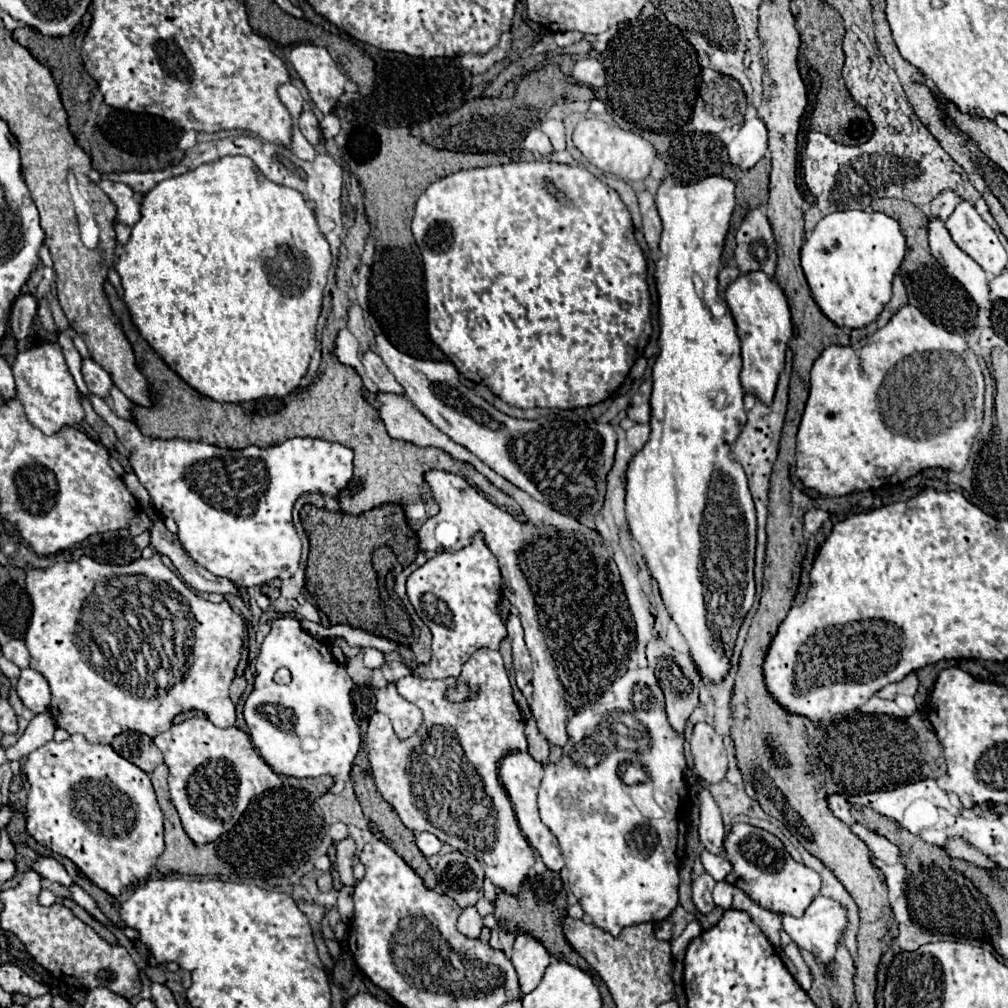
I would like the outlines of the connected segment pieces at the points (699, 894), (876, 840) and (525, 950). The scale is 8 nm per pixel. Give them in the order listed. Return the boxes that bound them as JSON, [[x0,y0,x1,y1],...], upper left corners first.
[[693,874,715,914],[851,822,899,864],[511,932,551,994]]

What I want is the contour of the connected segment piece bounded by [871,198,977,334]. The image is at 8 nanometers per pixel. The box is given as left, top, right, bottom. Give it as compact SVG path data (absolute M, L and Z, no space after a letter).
M875 198L871 202L871 208L877 212L883 212L891 218L895 218L901 226L901 232L905 234L907 240L907 254L905 254L905 264L901 264L899 274L903 276L903 284L907 288L909 304L913 304L913 298L917 300L917 308L935 324L947 328L949 332L957 334L967 334L973 330L975 318L977 318L977 306L965 292L965 288L945 272L945 268L933 260L927 244L927 228L925 228L925 212L919 210L915 204L899 198Z

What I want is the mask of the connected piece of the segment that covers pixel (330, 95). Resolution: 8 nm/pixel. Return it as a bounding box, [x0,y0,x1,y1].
[289,44,347,114]

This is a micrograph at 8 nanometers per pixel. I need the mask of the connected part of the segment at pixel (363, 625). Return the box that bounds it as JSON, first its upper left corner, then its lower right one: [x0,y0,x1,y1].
[301,504,419,644]

